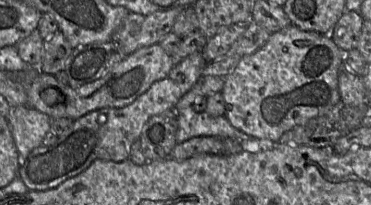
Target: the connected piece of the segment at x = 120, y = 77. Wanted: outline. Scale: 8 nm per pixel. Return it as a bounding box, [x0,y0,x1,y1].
[25,43,174,120]

